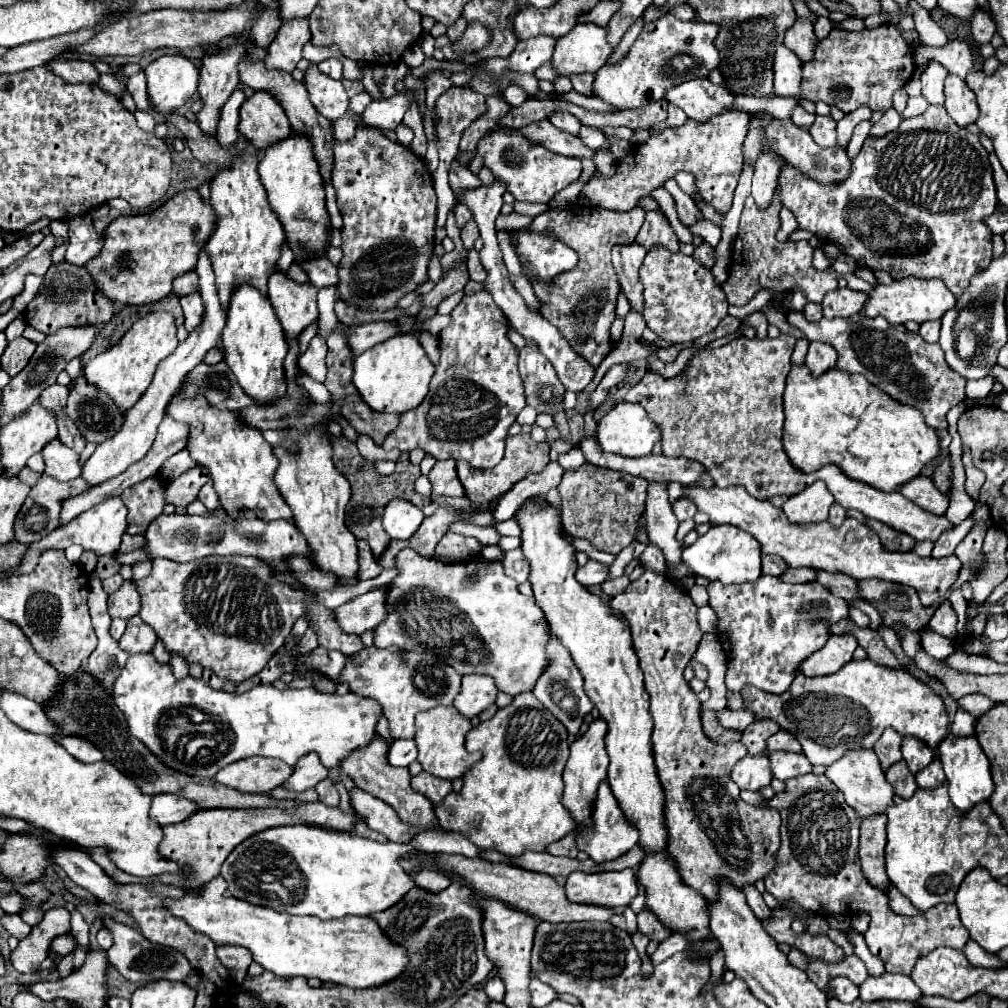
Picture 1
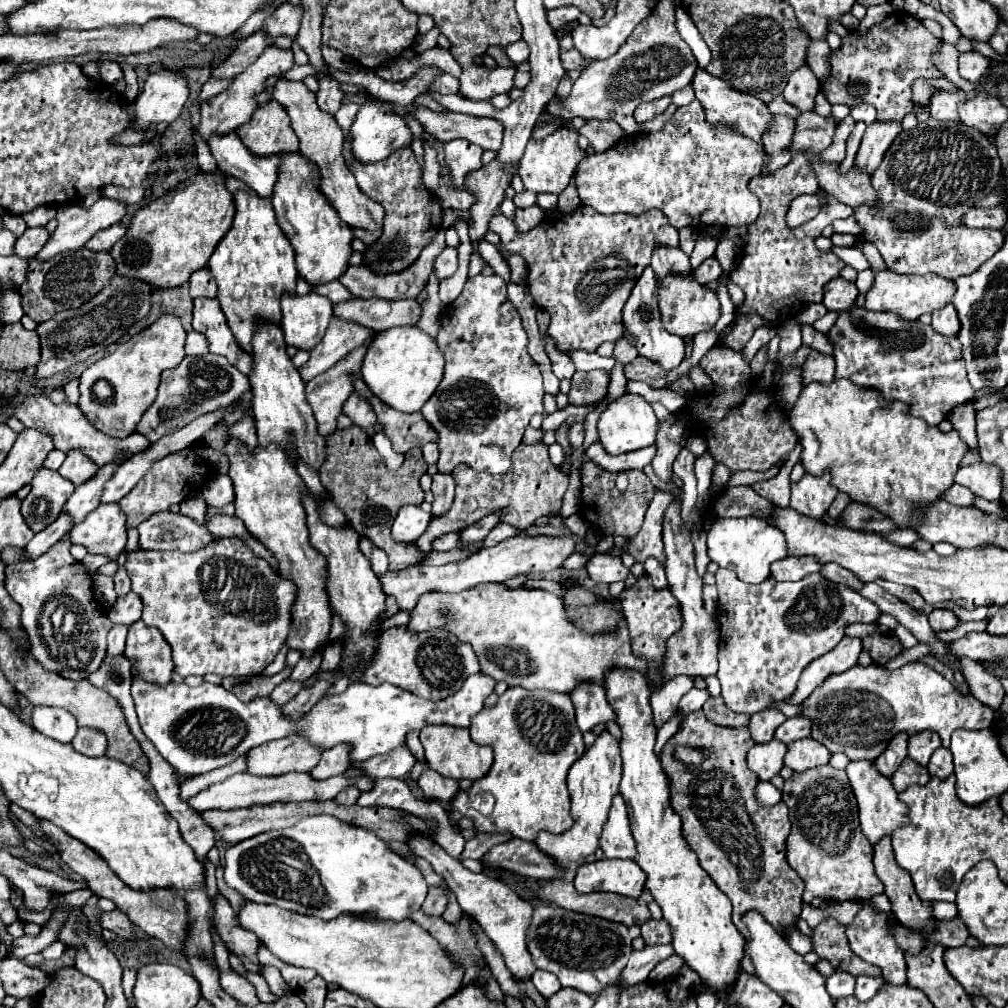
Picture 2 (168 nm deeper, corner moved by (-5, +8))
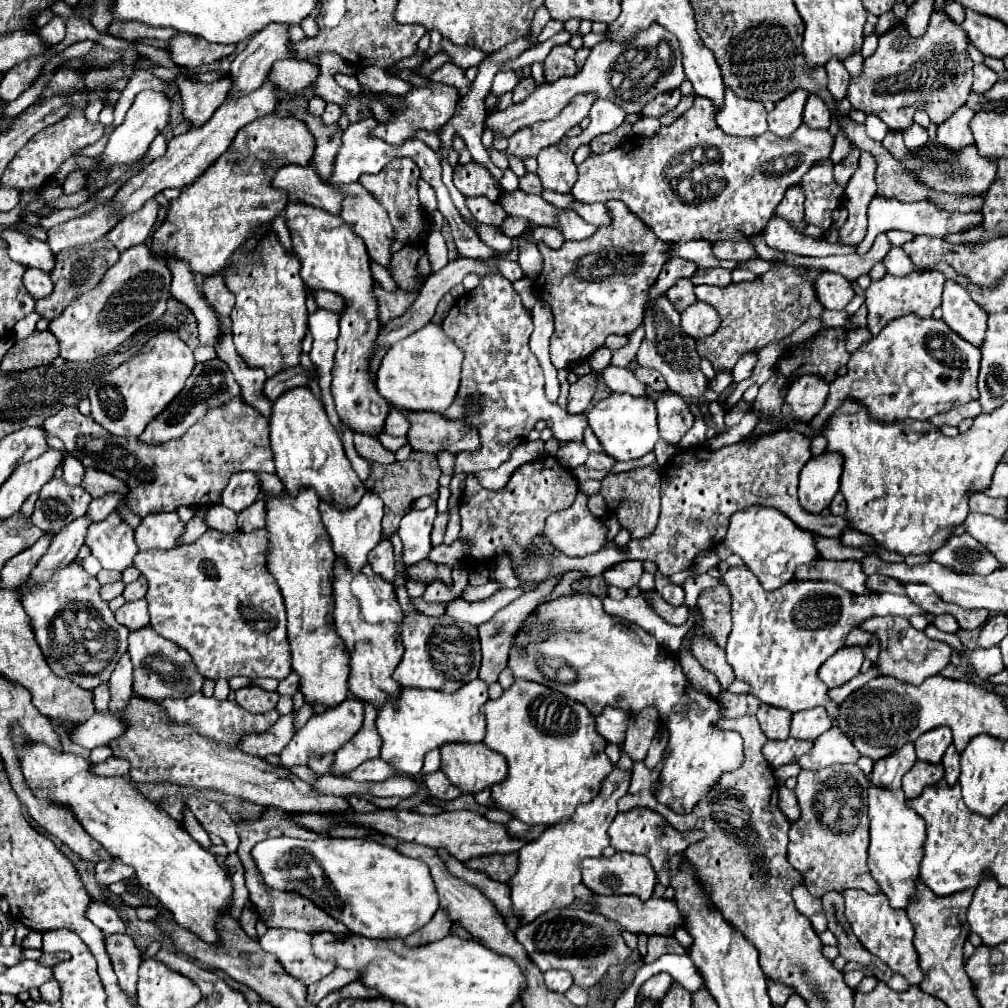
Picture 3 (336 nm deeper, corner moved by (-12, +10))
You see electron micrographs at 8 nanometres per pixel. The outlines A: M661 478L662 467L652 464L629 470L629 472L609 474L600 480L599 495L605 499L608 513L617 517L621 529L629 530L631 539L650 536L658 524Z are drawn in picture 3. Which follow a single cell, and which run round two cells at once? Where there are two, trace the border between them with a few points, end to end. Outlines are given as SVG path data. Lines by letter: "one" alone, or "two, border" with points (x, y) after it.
A: one

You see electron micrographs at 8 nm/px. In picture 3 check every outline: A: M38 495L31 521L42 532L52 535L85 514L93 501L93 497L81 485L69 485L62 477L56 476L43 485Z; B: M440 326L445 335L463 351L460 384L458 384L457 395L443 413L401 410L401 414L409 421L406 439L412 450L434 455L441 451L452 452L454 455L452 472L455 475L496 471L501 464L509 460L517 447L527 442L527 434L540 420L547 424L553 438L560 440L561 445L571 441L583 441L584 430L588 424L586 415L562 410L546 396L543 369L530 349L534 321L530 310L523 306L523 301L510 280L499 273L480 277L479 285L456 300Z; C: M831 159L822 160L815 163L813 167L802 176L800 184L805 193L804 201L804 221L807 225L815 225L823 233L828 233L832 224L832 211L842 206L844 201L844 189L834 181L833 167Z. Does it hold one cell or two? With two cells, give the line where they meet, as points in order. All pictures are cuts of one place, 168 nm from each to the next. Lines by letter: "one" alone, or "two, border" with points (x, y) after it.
A: one
B: two, border (441, 414), (472, 426), (479, 438), (476, 448), (454, 455)
C: one

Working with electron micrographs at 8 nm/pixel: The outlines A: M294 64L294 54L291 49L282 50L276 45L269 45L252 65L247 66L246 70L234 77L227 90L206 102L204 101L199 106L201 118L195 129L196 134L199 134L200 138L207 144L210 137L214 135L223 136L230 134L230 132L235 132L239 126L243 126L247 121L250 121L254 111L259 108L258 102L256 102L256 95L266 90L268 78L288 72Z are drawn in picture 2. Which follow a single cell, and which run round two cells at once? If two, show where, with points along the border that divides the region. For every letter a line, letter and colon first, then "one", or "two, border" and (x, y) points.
A: one

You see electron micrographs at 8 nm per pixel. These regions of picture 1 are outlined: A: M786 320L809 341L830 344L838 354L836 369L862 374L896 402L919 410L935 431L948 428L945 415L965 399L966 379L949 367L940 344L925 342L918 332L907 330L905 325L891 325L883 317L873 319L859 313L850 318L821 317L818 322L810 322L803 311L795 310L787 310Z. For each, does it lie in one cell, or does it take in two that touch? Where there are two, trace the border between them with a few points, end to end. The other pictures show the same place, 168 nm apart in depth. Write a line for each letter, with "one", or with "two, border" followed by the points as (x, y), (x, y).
A: one

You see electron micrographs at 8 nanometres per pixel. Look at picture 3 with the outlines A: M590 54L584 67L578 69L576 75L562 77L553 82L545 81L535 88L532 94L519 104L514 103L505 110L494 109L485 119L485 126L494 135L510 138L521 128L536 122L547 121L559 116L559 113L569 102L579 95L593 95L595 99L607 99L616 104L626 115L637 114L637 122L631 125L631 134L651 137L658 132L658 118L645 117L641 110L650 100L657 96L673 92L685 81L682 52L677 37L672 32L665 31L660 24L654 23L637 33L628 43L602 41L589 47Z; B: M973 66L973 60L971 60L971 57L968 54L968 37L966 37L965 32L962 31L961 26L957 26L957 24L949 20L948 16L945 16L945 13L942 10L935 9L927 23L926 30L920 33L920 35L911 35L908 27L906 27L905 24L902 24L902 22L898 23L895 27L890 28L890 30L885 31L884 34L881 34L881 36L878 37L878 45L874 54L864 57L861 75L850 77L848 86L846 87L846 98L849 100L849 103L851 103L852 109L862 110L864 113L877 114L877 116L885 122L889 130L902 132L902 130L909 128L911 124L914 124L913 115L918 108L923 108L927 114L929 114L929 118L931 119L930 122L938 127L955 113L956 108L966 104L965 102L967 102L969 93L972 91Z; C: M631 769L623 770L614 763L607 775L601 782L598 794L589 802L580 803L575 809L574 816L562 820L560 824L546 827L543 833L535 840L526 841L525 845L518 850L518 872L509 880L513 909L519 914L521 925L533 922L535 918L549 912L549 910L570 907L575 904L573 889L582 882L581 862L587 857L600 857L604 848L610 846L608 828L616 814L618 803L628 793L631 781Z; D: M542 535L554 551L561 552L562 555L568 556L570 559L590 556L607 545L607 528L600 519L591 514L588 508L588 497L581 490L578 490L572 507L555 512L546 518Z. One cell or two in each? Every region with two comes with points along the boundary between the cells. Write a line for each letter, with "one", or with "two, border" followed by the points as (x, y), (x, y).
A: one
B: one
C: one
D: one

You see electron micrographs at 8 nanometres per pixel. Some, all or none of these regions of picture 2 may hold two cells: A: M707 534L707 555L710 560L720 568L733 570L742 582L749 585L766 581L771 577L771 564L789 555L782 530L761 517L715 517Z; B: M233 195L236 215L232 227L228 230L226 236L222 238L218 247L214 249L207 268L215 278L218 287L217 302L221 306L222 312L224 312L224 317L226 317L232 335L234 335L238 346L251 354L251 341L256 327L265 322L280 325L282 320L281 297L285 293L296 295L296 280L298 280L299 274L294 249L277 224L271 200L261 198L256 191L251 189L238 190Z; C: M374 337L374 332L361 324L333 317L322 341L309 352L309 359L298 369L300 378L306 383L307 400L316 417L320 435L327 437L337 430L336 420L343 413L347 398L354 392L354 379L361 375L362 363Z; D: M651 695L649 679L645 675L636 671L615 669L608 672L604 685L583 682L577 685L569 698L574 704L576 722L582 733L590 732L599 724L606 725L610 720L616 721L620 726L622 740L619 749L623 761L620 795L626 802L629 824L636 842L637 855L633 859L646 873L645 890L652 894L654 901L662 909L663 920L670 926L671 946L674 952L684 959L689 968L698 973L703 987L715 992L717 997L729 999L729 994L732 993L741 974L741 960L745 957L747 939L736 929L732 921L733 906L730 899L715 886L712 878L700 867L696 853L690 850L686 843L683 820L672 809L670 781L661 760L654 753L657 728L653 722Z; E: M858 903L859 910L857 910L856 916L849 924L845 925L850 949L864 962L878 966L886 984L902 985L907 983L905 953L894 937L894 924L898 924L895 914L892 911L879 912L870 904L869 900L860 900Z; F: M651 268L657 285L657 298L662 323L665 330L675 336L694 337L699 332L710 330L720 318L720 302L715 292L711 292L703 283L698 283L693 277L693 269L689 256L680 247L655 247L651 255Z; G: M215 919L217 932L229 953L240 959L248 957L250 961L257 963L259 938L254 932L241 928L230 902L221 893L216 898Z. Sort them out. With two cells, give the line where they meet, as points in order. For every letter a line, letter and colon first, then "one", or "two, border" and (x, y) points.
A: one
B: one
C: two, border (373, 334), (363, 344), (352, 349), (323, 372), (317, 373), (307, 383)
D: two, border (603, 685), (606, 699), (615, 713), (615, 720)
E: one
F: two, border (691, 271), (689, 274), (684, 275), (668, 274), (658, 284)
G: one

